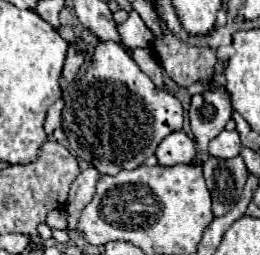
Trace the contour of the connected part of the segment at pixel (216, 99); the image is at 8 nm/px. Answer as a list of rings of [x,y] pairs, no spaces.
[[[220,84],[214,90],[206,90],[202,94],[192,96],[188,114],[190,114],[190,126],[196,136],[196,144],[200,152],[196,164],[200,164],[202,160],[208,158],[208,142],[224,130],[226,122],[232,116],[230,92]]]

